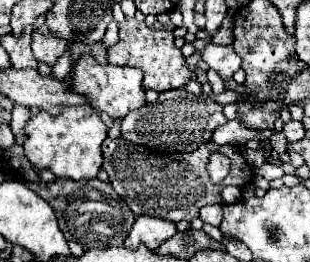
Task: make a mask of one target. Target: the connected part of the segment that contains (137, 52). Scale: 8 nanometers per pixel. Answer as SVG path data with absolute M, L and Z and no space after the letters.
M126 18L122 24L118 24L118 28L120 28L120 42L108 50L108 64L140 68L144 72L142 78L144 88L152 88L156 92L182 88L190 80L196 80L196 72L186 64L186 58L174 46L174 34L172 34L176 28L174 24L154 22L152 26L146 26L136 18Z

